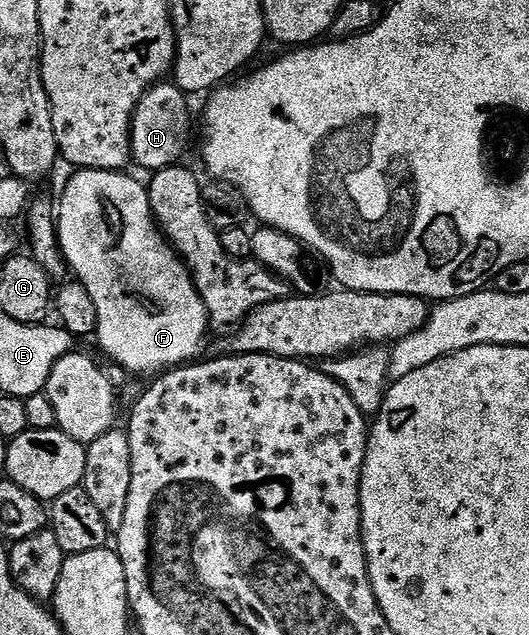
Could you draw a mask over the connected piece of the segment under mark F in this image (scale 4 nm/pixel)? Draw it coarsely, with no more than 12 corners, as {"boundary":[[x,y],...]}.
{"boundary":[[81,169],[55,215],[95,342],[156,376],[209,314],[146,184]]}

